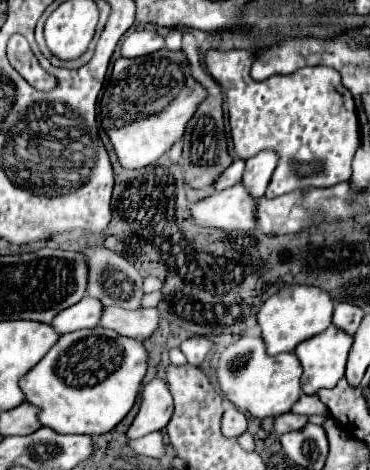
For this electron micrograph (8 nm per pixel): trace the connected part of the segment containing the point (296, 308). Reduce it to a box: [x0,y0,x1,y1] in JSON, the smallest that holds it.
[257,284,333,356]

